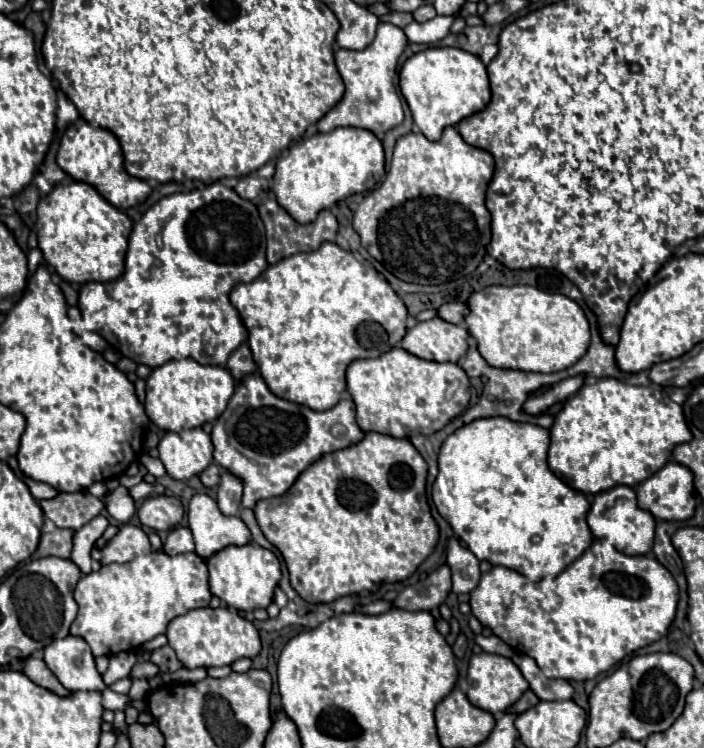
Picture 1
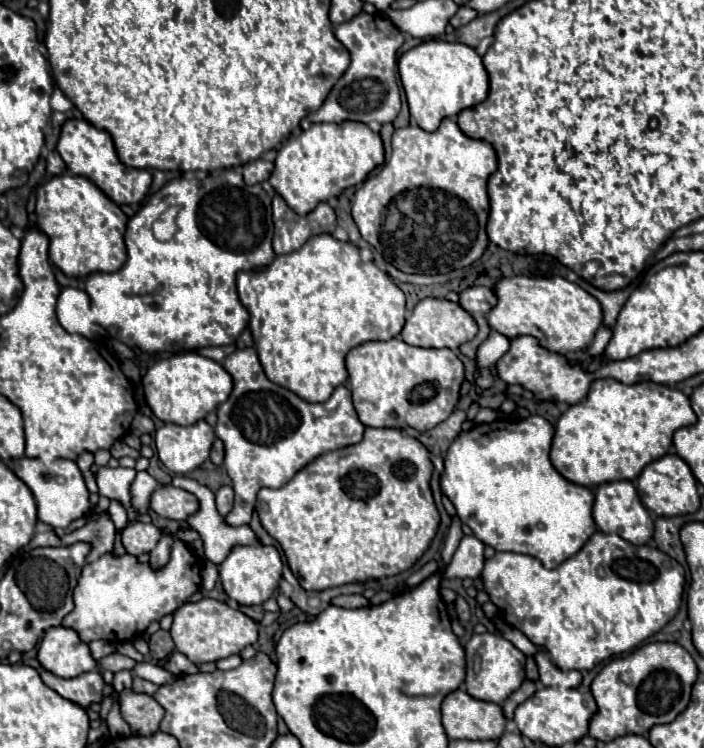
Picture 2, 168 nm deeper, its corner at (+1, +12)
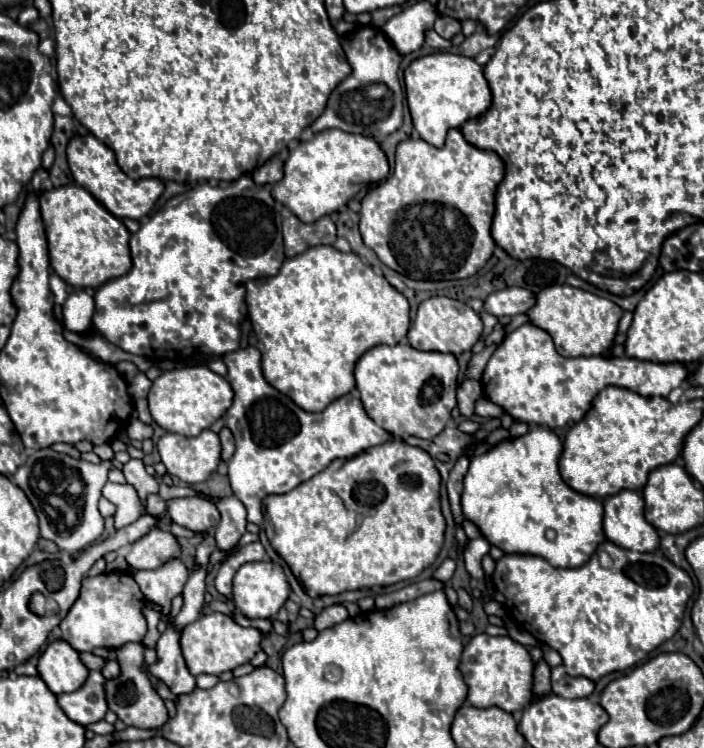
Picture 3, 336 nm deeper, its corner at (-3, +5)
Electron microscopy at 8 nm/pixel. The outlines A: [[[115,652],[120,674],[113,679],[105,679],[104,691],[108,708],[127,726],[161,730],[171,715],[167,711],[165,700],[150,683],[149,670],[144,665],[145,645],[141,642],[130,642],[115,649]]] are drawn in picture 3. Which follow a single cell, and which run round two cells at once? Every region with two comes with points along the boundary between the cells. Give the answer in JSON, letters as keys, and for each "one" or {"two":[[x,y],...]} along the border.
{"A":"one"}

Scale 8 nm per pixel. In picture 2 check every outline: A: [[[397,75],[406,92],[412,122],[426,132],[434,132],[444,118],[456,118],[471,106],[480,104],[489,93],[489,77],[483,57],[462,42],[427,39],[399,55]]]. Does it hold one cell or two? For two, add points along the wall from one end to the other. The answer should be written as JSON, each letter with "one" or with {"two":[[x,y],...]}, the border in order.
{"A":"one"}

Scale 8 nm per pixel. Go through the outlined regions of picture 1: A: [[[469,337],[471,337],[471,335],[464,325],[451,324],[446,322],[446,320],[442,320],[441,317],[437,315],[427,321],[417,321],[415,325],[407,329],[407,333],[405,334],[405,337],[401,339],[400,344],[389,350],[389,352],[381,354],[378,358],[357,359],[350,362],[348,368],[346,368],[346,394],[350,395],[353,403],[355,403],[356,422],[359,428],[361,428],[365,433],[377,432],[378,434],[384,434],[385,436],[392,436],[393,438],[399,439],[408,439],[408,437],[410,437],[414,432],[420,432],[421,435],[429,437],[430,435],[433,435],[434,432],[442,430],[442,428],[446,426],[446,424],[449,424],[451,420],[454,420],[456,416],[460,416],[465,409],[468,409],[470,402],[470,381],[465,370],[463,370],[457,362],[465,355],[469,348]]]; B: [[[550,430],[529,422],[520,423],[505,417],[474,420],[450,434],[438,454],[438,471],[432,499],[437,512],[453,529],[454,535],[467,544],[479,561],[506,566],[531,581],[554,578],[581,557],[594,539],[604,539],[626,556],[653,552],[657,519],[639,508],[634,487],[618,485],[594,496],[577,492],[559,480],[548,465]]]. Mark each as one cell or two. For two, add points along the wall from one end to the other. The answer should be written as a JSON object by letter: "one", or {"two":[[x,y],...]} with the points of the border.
{"A":{"two":[[398,344],[414,355],[424,359],[456,363]]},"B":{"two":[[591,498],[586,514],[586,523],[594,538]]}}

